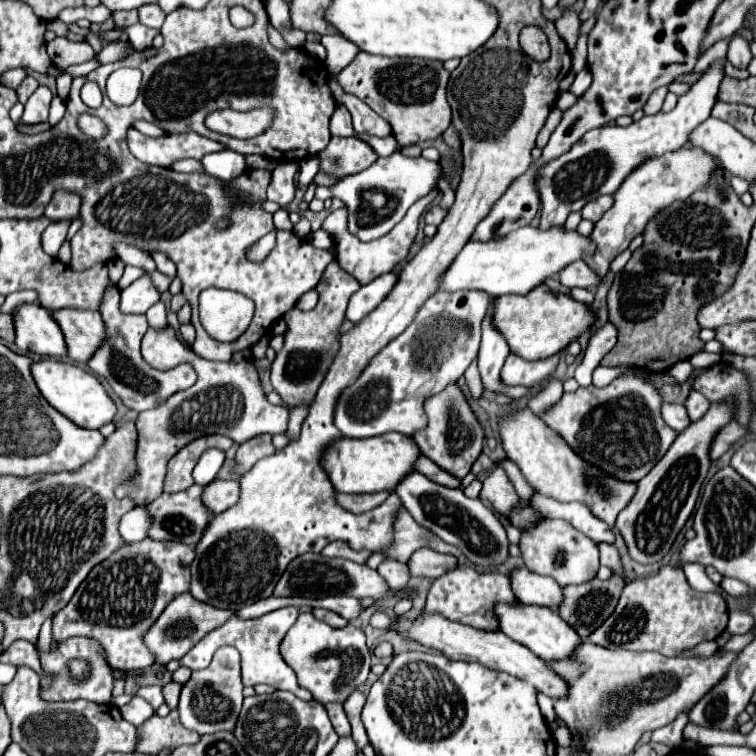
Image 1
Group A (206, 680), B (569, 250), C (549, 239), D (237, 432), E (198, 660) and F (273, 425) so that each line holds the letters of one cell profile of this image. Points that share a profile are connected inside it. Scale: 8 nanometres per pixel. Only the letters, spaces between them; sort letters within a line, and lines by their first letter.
A
B C
D F
E

